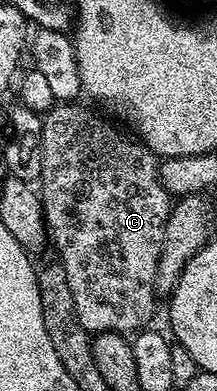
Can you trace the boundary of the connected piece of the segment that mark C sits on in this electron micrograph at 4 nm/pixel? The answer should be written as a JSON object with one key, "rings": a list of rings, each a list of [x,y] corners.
{"rings":[[[64,101],[53,106],[52,110],[43,116],[42,129],[42,173],[38,180],[40,199],[44,202],[44,222],[48,224],[51,244],[55,247],[59,262],[63,263],[66,271],[66,282],[73,293],[74,309],[77,310],[78,321],[89,333],[102,331],[119,331],[121,333],[135,333],[149,326],[148,318],[156,307],[156,270],[160,254],[164,248],[164,230],[168,215],[172,211],[173,196],[169,195],[160,183],[160,163],[158,157],[149,147],[135,138],[124,139],[125,132],[119,126],[111,127],[104,119],[99,119],[92,111],[84,107],[75,107],[72,101]]]}

